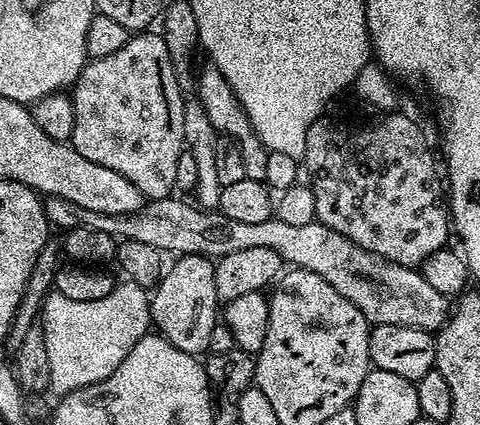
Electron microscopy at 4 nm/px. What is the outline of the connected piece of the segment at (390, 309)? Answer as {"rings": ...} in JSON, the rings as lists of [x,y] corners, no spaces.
{"rings":[[[47,197],[43,208],[47,223],[62,228],[61,231],[77,227],[100,230],[118,240],[145,242],[166,254],[209,256],[217,260],[238,250],[270,248],[279,254],[283,263],[324,277],[338,294],[364,314],[372,326],[412,326],[432,334],[443,327],[452,310],[449,297],[433,289],[421,271],[376,256],[317,220],[304,226],[291,226],[277,218],[256,223],[235,222],[217,210],[190,205],[176,197],[150,200],[143,203],[140,211],[120,215],[97,214],[76,202],[54,197]]]}

